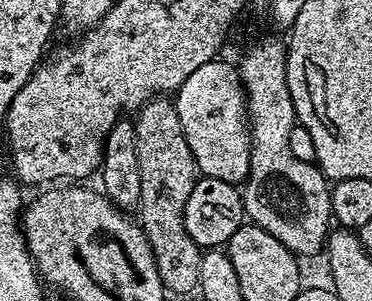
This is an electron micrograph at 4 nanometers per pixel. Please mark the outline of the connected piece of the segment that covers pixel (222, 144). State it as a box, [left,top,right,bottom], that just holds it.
[173,58,250,185]

